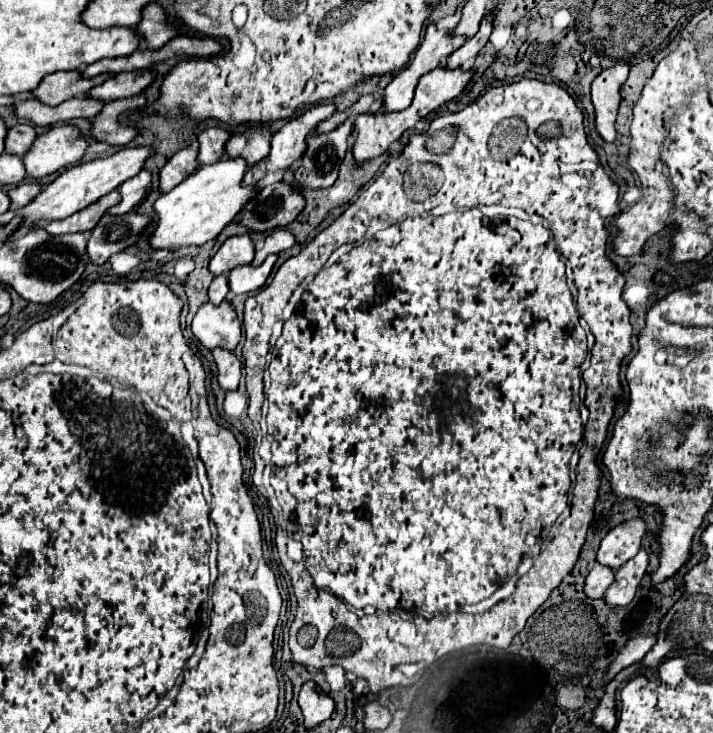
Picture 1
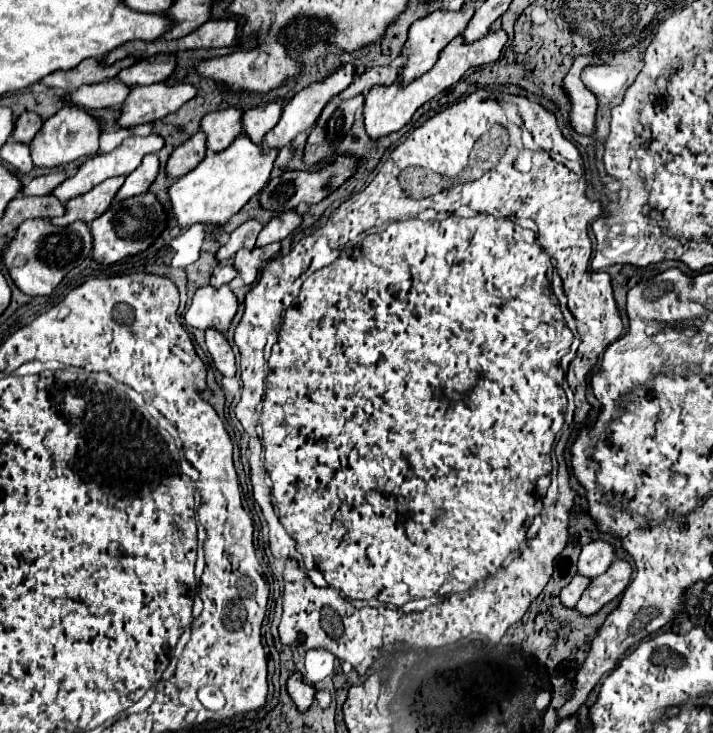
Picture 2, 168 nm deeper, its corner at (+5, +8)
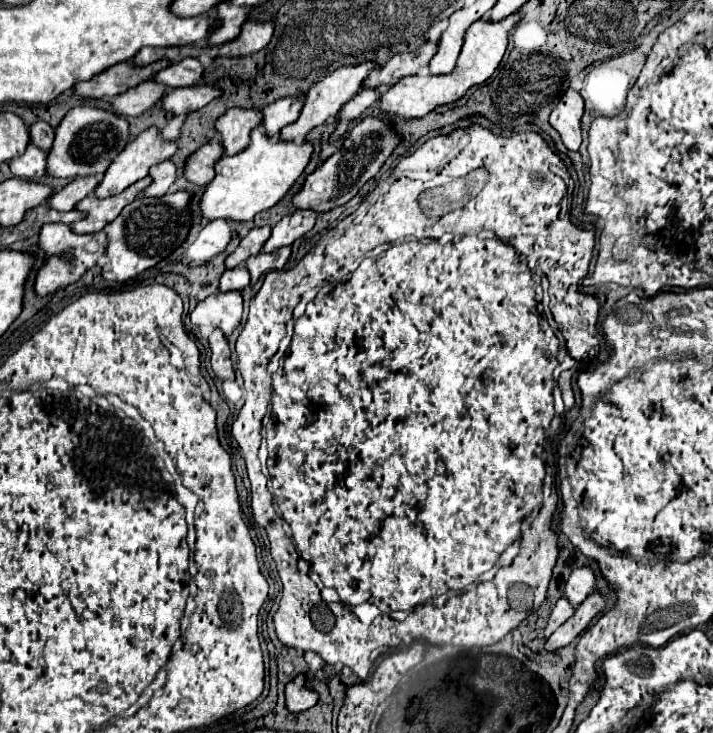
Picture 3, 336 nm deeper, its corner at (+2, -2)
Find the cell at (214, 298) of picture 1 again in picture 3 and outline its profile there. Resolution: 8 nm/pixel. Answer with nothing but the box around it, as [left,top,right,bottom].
[221,268,249,292]

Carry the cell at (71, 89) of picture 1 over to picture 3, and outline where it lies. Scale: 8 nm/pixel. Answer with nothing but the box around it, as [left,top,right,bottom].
[73,60,169,98]

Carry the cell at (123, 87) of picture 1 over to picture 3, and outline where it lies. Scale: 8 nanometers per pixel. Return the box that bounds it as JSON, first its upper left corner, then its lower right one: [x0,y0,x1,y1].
[155,58,203,88]

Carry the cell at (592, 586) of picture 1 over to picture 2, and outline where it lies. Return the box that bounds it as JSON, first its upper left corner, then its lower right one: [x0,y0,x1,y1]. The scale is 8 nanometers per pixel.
[560,574,590,608]

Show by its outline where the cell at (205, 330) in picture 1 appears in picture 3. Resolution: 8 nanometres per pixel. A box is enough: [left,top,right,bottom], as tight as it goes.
[191,290,241,336]

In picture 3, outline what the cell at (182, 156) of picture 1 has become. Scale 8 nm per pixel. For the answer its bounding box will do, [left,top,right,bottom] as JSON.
[183,142,223,186]

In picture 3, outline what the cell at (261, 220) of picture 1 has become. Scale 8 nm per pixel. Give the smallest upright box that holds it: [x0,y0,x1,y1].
[291,118,399,212]

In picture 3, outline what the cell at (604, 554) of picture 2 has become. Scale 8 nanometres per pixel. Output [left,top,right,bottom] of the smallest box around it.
[565,566,597,606]

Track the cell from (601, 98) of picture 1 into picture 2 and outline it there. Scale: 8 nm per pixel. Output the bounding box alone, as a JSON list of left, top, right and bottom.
[562,56,602,136]

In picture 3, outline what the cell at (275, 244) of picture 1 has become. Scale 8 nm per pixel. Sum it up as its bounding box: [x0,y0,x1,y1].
[263,210,317,252]

